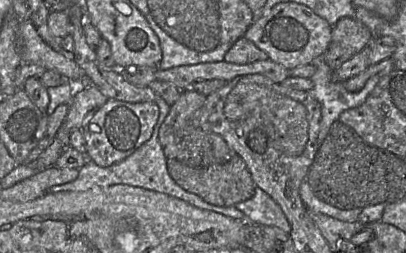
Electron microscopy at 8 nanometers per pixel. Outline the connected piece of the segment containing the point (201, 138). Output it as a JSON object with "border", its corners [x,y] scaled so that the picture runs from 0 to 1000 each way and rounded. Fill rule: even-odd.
{"border":[[[468,344],[451,352],[436,399],[419,419],[416,447],[392,506],[392,561],[411,628],[431,628],[473,664],[500,664],[554,644],[579,617],[542,534],[502,518],[493,502],[493,435],[507,383]]]}

